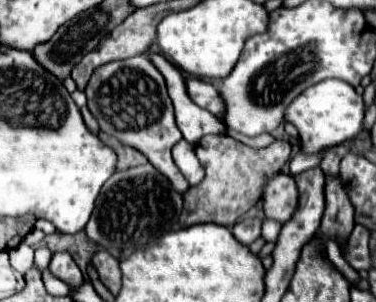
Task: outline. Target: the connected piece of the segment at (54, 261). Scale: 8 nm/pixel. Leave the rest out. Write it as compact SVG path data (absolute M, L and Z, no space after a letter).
M67 250L63 252L55 252L53 258L51 258L51 264L49 264L51 272L59 278L63 278L67 284L71 286L79 286L83 282L83 276L81 276L81 270L79 266L75 264L75 260L71 258L71 254Z

